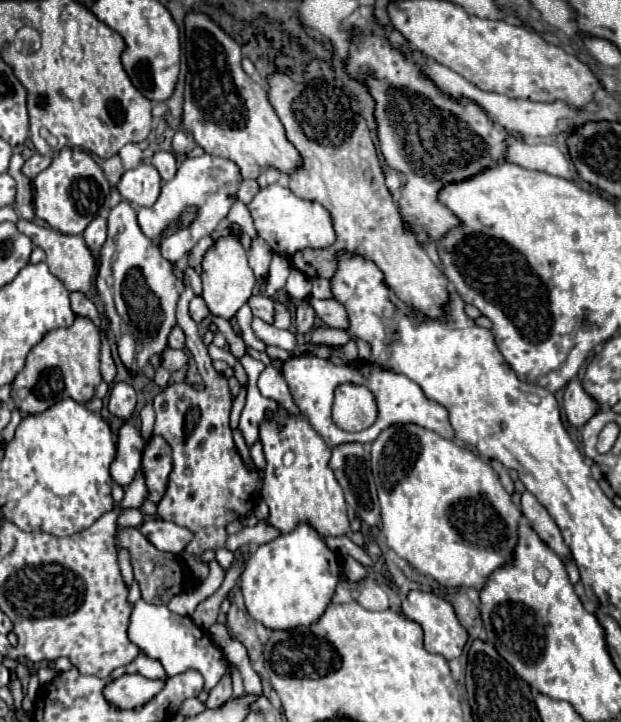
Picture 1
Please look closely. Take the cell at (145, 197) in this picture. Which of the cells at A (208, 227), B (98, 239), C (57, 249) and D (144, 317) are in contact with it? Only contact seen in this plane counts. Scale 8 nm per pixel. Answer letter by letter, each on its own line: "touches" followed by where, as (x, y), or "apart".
A: touches (155, 200)
B: apart
C: apart
D: touches (130, 203)

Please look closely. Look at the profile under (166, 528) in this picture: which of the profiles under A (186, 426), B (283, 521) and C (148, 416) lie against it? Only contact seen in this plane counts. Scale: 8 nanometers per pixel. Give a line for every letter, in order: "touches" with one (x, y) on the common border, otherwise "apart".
A: touches (180, 526)
B: apart
C: apart

